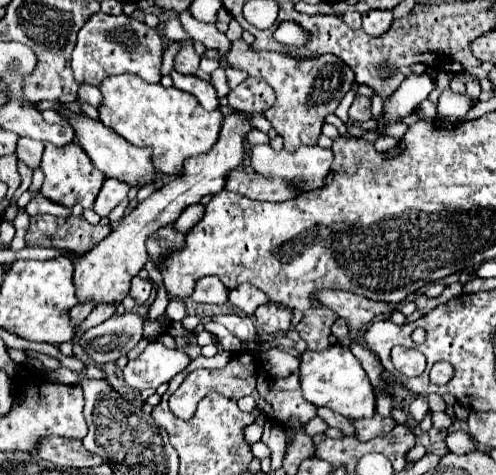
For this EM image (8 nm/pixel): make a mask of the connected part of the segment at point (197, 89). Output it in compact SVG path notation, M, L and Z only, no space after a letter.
M172 71L170 75L172 75L172 79L174 79L174 87L178 87L180 91L186 91L186 93L192 93L206 111L218 109L216 89L214 89L210 83L206 83L206 81L200 79L200 77L180 75L180 73L176 73L176 71Z

